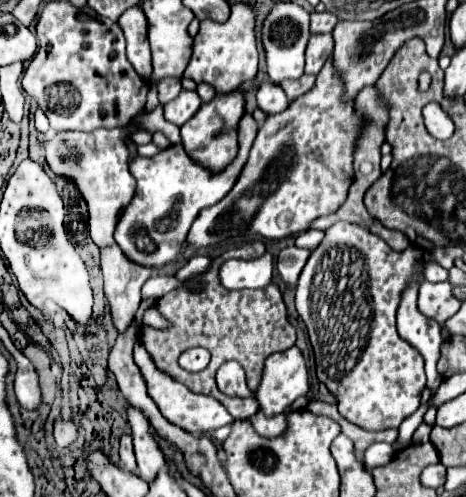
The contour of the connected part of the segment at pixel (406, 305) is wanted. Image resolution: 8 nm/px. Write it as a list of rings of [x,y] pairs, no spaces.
[[[412,285],[404,291],[400,307],[398,307],[398,335],[412,343],[426,363],[426,375],[428,375],[428,387],[432,393],[438,389],[442,377],[436,371],[436,363],[440,357],[440,345],[442,339],[442,327],[434,323],[434,319],[424,317],[416,307],[418,297],[418,285]]]

